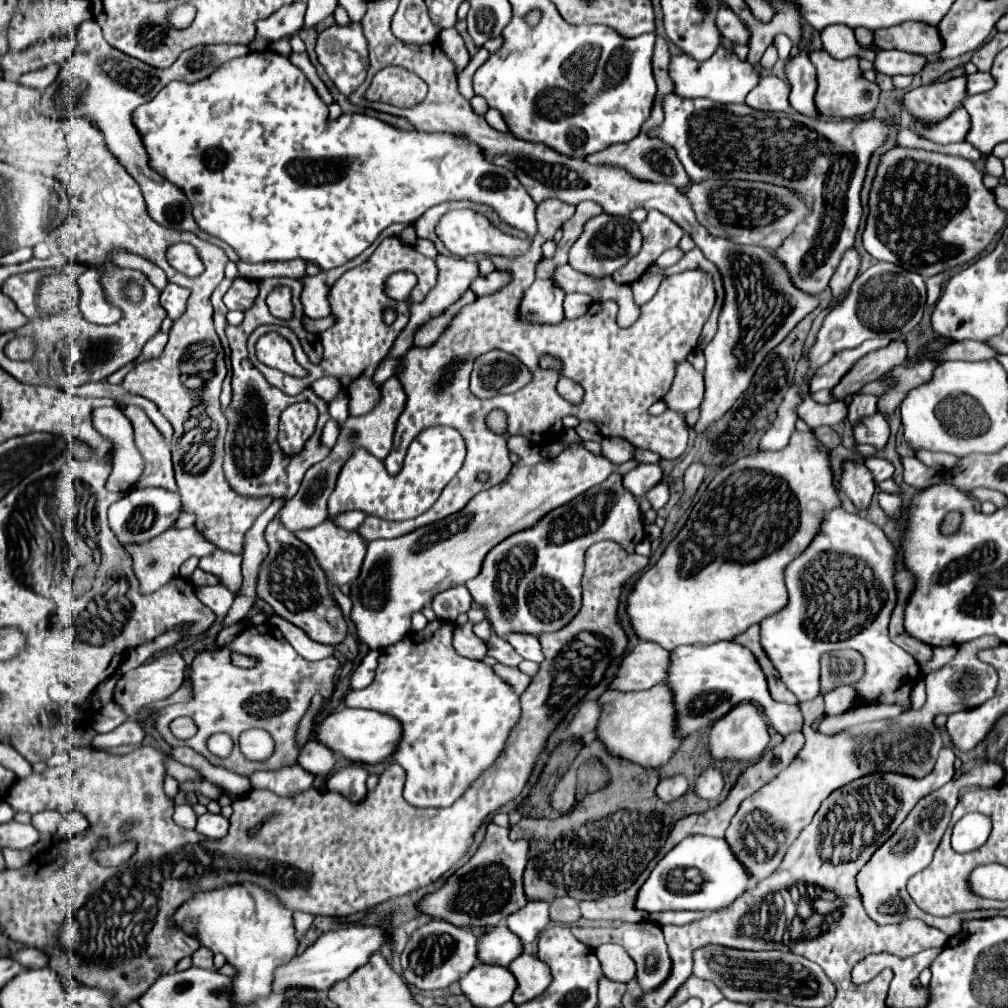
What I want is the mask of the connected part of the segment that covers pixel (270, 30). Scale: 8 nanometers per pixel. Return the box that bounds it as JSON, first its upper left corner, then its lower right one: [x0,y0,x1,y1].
[251,3,307,51]

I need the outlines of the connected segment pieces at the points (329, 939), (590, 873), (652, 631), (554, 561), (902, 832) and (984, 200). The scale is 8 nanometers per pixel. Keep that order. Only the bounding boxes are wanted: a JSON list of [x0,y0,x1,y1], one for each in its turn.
[[273,927,387,993],[509,741,699,903],[627,429,839,651],[465,473,645,637],[855,779,979,937],[863,147,1005,279]]

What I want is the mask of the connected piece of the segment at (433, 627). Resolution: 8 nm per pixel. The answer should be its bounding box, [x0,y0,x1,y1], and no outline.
[345,621,519,807]

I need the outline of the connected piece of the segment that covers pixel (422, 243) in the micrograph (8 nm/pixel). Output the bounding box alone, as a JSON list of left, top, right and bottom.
[415,239,437,259]

